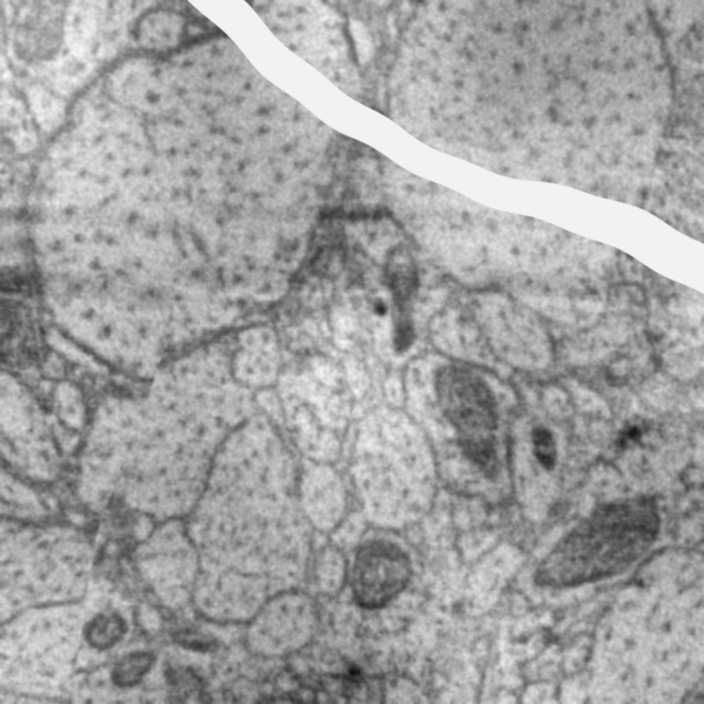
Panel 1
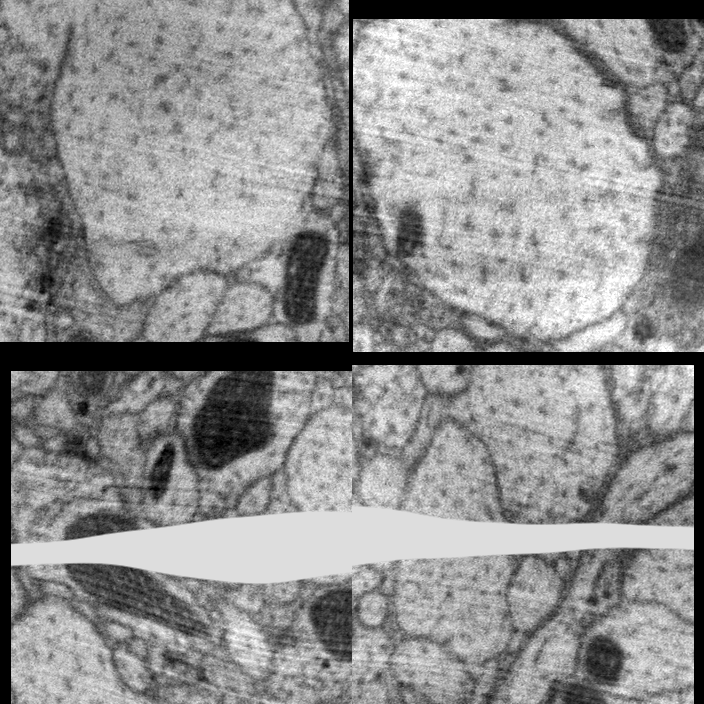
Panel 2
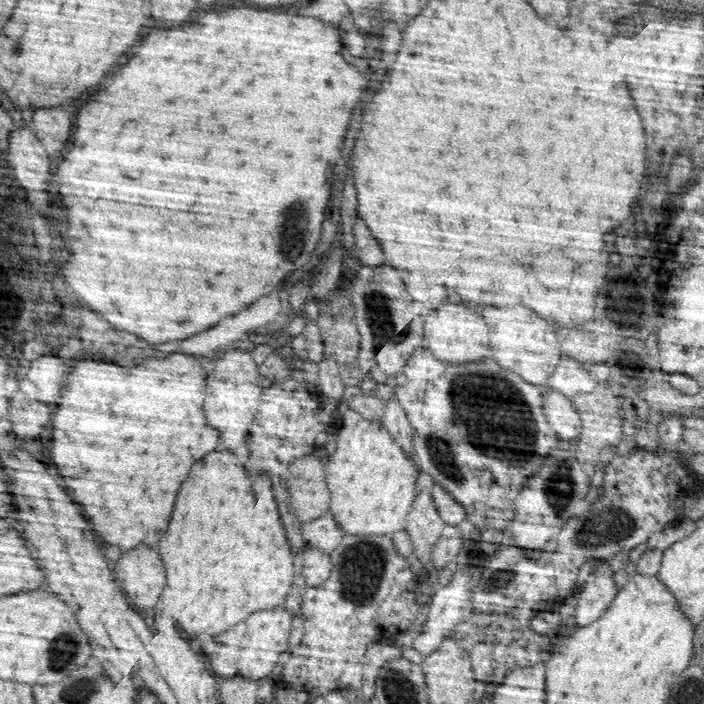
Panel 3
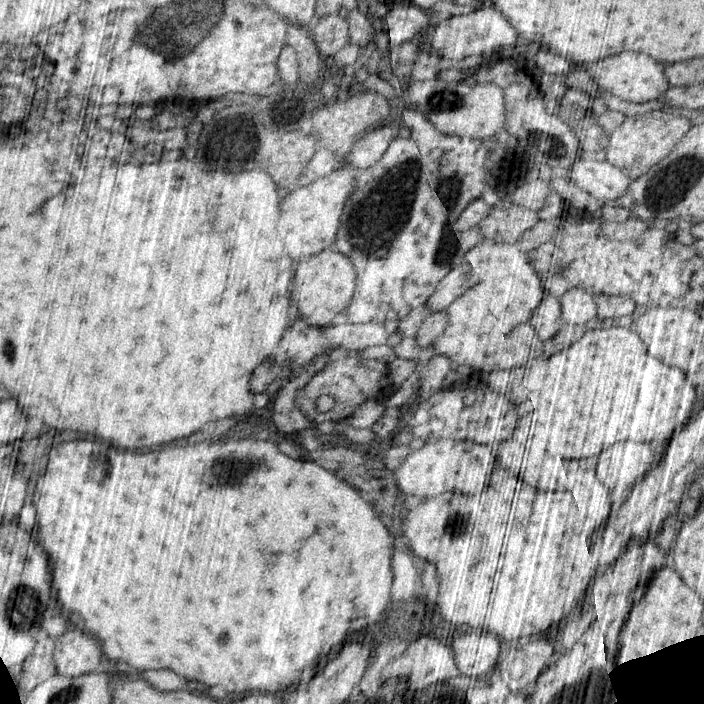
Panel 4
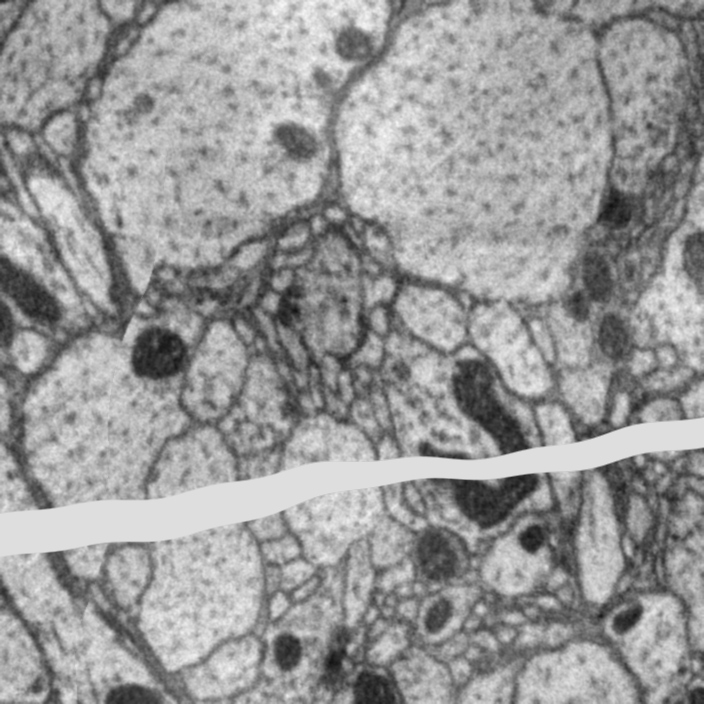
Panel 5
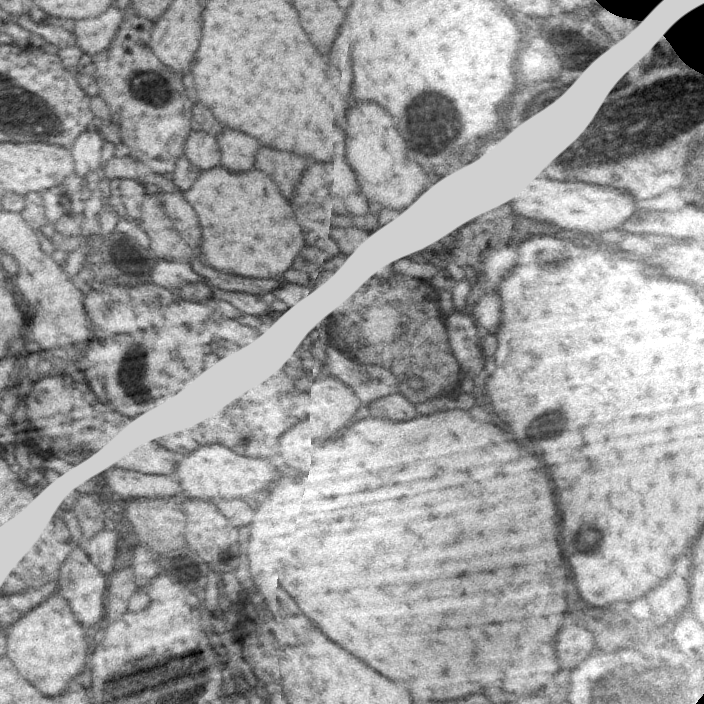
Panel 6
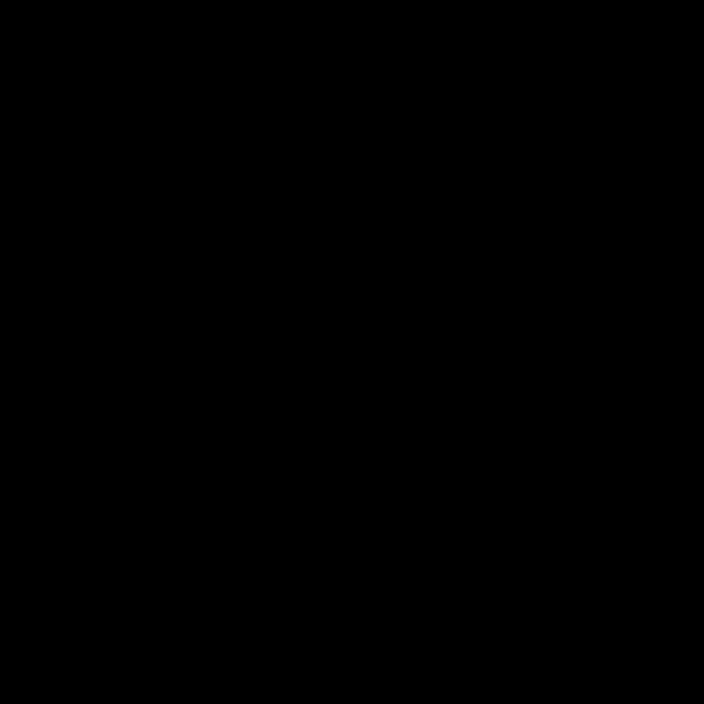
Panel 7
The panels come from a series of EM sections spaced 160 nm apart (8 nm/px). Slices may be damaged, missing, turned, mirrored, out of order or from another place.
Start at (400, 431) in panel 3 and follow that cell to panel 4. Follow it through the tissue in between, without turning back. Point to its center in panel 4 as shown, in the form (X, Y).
(458, 281)

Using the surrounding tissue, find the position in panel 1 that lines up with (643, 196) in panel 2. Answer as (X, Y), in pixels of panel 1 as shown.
(56, 216)

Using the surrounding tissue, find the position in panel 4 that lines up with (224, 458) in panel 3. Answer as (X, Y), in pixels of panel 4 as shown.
(490, 448)

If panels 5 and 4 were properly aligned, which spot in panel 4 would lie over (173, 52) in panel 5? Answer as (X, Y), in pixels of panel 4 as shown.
(148, 629)

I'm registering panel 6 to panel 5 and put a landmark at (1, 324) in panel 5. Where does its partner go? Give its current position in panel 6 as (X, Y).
(575, 67)

